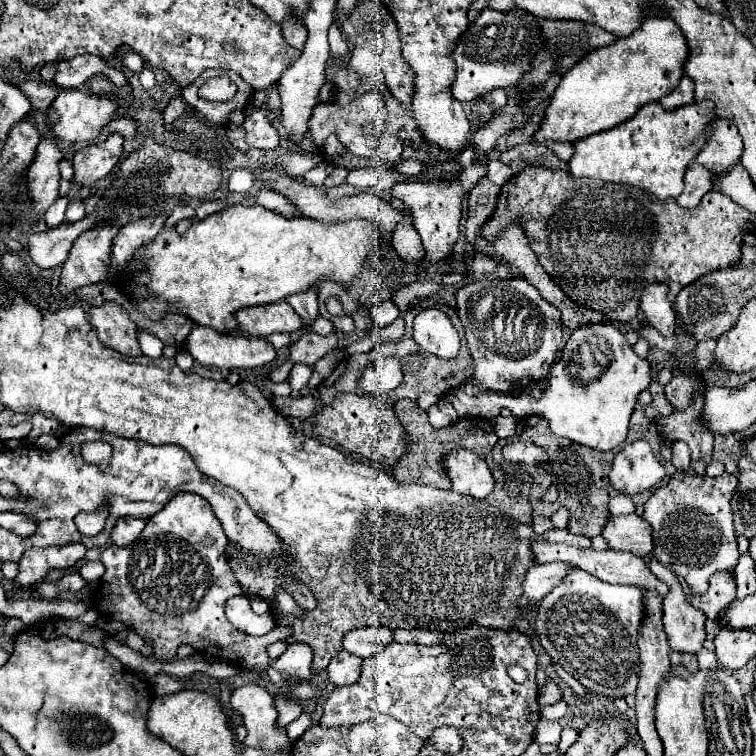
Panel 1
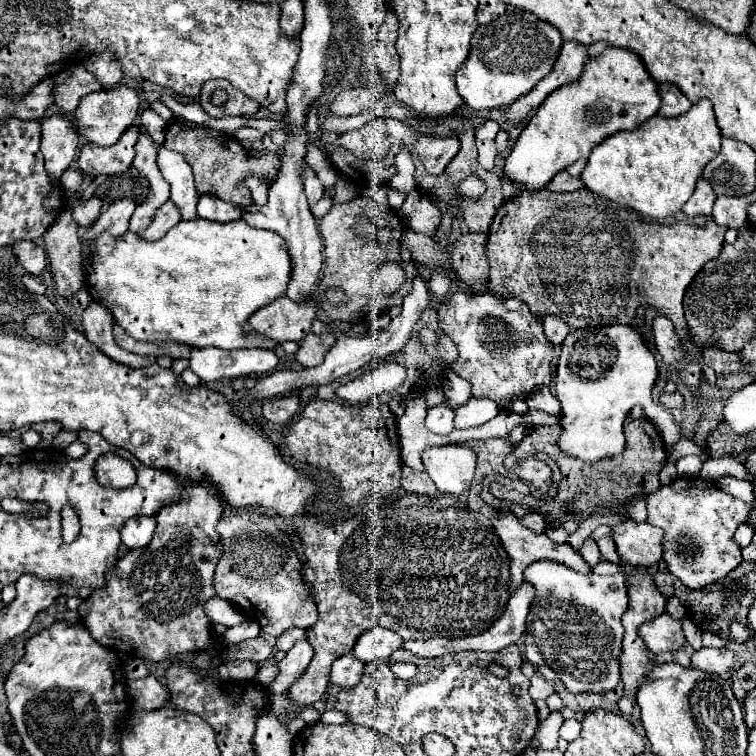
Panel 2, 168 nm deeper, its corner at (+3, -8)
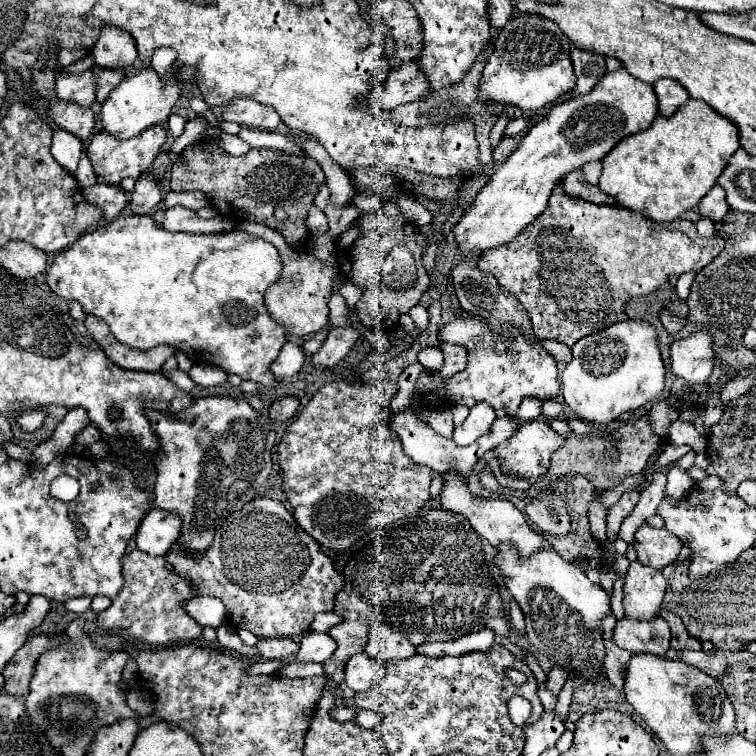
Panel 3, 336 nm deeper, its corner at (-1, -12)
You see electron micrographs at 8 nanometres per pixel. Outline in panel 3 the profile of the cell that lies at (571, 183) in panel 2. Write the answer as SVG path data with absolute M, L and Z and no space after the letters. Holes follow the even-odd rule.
M582 170L570 172L562 182L564 182L564 190L568 196L578 196L578 198L584 198L584 200L594 202L594 204L610 204L610 206L616 204L616 200L612 200L612 196L604 194L598 186L588 184Z

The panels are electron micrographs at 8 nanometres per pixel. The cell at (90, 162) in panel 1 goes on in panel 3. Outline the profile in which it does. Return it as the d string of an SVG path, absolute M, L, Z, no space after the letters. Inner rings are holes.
M152 126L130 140L116 140L110 132L100 130L92 136L90 144L86 146L86 152L94 164L96 176L112 186L118 186L124 178L136 180L142 172L146 172L152 166L152 162L158 158L164 142L166 142L166 128L164 126Z

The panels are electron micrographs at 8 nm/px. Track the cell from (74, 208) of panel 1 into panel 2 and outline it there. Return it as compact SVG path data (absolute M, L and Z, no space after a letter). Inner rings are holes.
M74 198L74 204L72 204L72 216L74 216L74 222L80 226L80 228L88 228L94 224L94 220L98 218L102 210L102 198L88 198L88 200L82 200L82 198Z

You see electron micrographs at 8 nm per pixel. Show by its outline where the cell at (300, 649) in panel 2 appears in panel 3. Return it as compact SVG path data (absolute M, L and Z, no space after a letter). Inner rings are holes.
M308 632L298 648L296 660L298 662L324 662L328 660L336 650L336 642L328 634L318 634L318 632Z

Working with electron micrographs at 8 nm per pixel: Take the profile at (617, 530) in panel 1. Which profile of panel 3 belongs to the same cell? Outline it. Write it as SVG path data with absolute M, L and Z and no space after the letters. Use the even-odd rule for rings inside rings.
M642 524L636 532L634 548L642 564L660 570L678 558L682 540L670 534L666 528L652 528L648 524Z

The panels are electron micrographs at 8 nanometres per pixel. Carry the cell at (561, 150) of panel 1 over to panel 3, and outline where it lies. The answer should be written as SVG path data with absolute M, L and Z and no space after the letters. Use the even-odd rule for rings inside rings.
M598 160L588 162L588 164L582 166L582 172L584 172L584 176L590 184L598 184L598 178L600 178L600 172L602 172L602 162L598 162Z

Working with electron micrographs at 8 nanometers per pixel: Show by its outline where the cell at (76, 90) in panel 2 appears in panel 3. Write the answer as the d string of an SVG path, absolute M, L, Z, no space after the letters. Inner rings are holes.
M98 70L98 96L96 96L96 102L102 104L104 98L108 98L110 90L116 88L124 78L126 78L126 72L124 70Z

